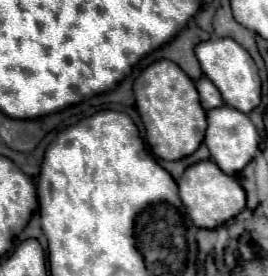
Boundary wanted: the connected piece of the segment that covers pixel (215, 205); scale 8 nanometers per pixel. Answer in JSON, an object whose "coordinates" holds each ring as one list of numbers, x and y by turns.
{"coordinates":[[203,160,189,166,177,180,177,186,179,198,197,228,217,228,245,208,245,190,233,176,221,172,221,168,217,168,217,164,213,164,211,160]]}

